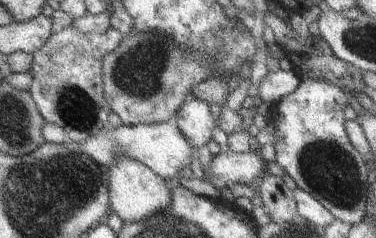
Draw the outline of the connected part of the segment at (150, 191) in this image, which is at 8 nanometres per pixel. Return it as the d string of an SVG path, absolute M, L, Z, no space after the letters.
M121 154L111 160L111 168L107 170L109 212L117 214L122 222L139 222L141 218L153 217L154 214L167 210L171 202L169 192L171 190L166 188L163 179L140 162L123 158Z

